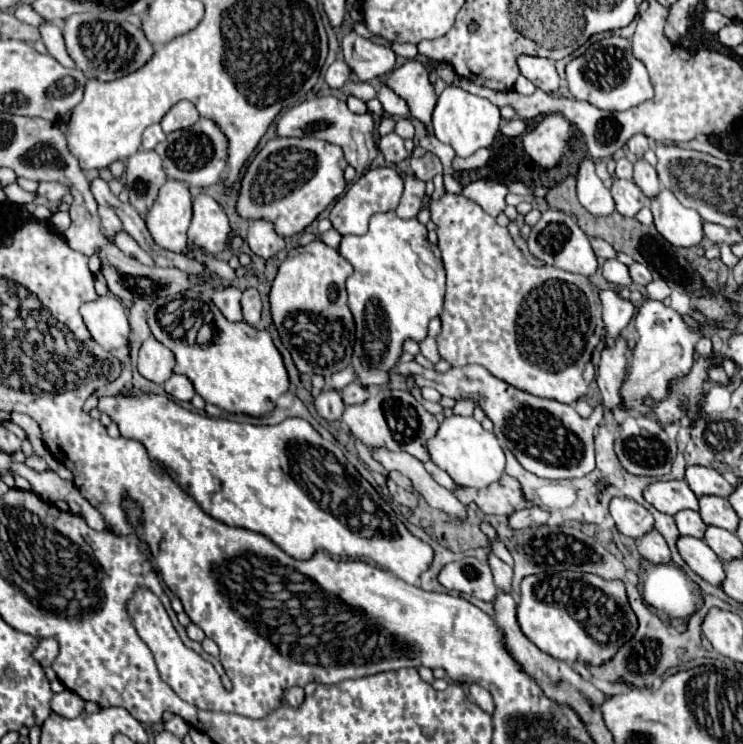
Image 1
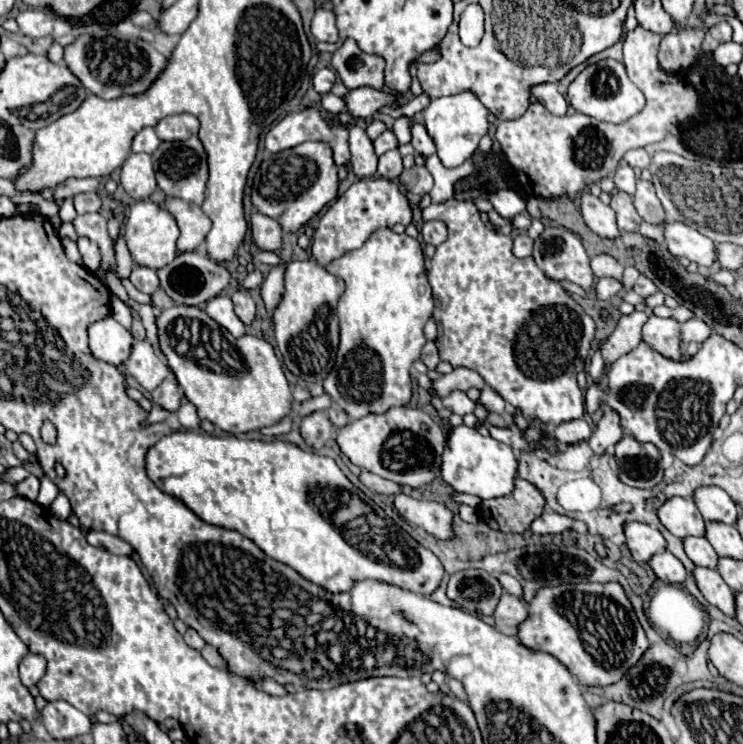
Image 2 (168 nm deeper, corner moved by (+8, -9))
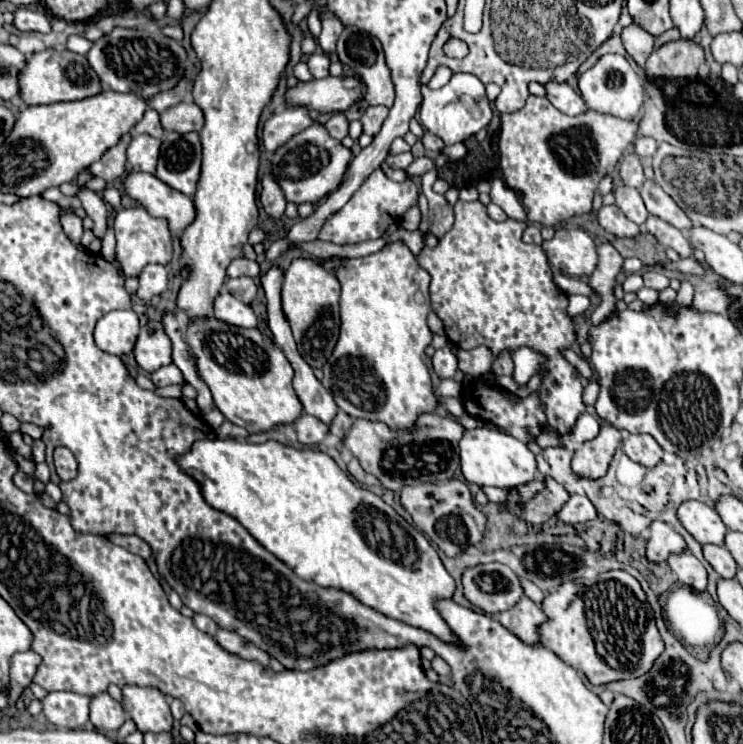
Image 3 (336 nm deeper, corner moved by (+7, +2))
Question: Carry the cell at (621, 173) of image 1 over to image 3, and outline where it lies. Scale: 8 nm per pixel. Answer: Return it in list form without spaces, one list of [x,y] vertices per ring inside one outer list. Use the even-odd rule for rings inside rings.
[[[625,154],[621,158],[619,176],[621,176],[623,184],[633,186],[633,188],[641,188],[641,184],[645,182],[645,176],[643,176],[643,166],[641,166],[641,160],[637,154]]]

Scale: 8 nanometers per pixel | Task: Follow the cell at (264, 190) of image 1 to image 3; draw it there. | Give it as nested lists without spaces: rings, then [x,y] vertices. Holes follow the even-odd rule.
[[[313,124],[273,152],[271,176],[281,186],[287,202],[293,202],[297,206],[303,202],[317,204],[321,198],[337,190],[337,186],[345,176],[349,160],[351,150],[345,148],[339,140],[331,138],[323,124]]]

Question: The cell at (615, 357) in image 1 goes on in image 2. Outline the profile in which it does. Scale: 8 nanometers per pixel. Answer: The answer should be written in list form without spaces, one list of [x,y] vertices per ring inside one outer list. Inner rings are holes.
[[[606,409],[604,417],[602,417],[602,421],[596,425],[594,435],[592,435],[592,439],[588,441],[588,445],[590,445],[590,449],[594,451],[594,455],[600,457],[600,455],[606,453],[608,447],[614,447],[620,439],[622,439],[622,427],[620,427],[616,415],[612,415],[612,411]]]

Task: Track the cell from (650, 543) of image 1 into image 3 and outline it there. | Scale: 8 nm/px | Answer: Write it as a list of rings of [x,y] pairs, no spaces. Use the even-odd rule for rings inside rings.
[[[685,550],[685,552],[681,552],[681,556],[673,554],[673,556],[669,556],[667,564],[681,584],[687,584],[697,592],[705,592],[707,572],[705,572],[703,564],[691,552]]]

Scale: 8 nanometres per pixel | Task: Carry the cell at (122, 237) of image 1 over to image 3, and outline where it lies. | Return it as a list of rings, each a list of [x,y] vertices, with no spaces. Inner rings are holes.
[[[149,264],[143,268],[139,276],[139,290],[137,296],[141,300],[151,300],[167,290],[167,270],[161,264]]]

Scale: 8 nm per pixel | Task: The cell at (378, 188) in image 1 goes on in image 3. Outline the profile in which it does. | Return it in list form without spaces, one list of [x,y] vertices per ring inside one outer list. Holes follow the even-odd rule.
[[[379,168],[361,184],[361,188],[351,196],[351,200],[337,210],[329,220],[325,220],[319,240],[333,244],[357,244],[365,240],[379,238],[391,224],[399,222],[401,216],[417,204],[417,186],[411,180],[393,182]]]

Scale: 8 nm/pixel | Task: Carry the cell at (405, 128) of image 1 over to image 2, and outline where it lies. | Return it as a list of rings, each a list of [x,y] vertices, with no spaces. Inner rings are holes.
[[[392,131],[382,133],[382,135],[374,141],[374,151],[376,151],[378,155],[382,155],[382,153],[386,153],[386,151],[390,151],[390,149],[396,149],[396,147],[398,147],[398,141],[396,141],[396,137],[394,137]]]

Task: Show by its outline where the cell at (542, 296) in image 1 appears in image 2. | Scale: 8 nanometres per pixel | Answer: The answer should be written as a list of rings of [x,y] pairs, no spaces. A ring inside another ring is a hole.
[[[446,201],[442,205],[432,203],[430,207],[424,209],[422,219],[430,221],[430,219],[444,219],[448,225],[448,239],[438,245],[434,257],[430,259],[430,267],[428,267],[428,281],[432,287],[432,295],[434,295],[434,321],[438,325],[438,337],[436,337],[436,347],[440,351],[440,359],[448,361],[452,367],[470,367],[474,371],[478,371],[484,381],[496,389],[516,411],[520,411],[526,417],[538,419],[540,423],[546,423],[548,427],[560,425],[564,421],[572,421],[572,419],[580,419],[584,415],[584,393],[578,389],[576,385],[576,375],[584,369],[584,359],[590,351],[590,341],[594,337],[594,321],[590,315],[584,313],[584,309],[562,289],[562,285],[558,281],[548,279],[534,263],[532,257],[526,259],[518,259],[512,255],[512,237],[510,235],[502,235],[502,233],[494,233],[492,229],[488,229],[482,221],[480,221],[480,211],[476,209],[474,203],[470,201]]]

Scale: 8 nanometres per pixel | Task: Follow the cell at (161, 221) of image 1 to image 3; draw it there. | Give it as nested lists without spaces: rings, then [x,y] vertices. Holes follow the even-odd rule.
[[[143,206],[121,208],[115,214],[115,238],[117,238],[117,260],[121,262],[127,276],[139,276],[147,264],[167,264],[173,254],[171,230],[165,218],[153,218]]]

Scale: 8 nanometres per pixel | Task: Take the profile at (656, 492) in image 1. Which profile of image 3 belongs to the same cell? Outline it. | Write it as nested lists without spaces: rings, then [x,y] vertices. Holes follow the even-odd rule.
[[[687,500],[677,508],[677,518],[699,544],[723,544],[727,528],[719,514],[707,504],[699,500]]]

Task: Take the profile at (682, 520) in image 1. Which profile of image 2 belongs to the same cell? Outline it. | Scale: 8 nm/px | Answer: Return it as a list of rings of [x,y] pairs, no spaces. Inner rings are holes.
[[[704,537],[684,539],[684,549],[686,549],[688,557],[696,565],[708,567],[708,569],[716,569],[716,565],[718,565],[718,553],[712,549],[712,545]]]

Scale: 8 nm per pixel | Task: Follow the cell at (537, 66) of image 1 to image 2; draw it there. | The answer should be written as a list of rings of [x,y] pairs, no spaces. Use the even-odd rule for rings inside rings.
[[[542,83],[532,87],[532,95],[552,113],[552,115],[566,115],[568,113],[568,101],[558,91],[556,83]]]

